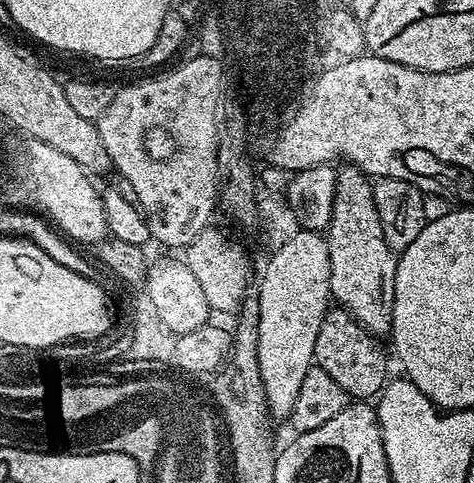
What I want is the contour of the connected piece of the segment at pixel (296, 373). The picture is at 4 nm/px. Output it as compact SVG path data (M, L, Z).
M301 229L300 236L277 253L273 264L260 270L259 276L259 315L258 315L258 365L262 377L263 391L266 393L268 416L287 419L295 407L303 375L313 366L315 339L319 339L319 327L331 308L331 259L324 236L316 229Z

